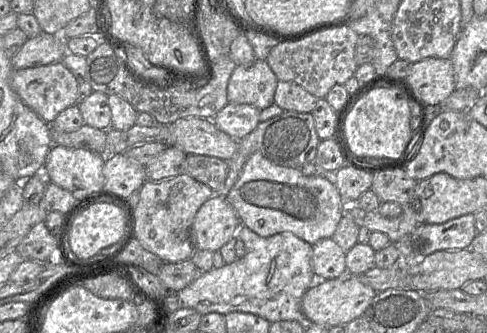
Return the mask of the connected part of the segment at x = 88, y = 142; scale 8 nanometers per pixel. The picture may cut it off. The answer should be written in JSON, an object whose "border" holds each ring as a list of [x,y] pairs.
{"border":[[[83,125],[71,132],[53,131],[53,145],[61,145],[69,148],[88,149],[97,153],[103,153],[107,131]]]}

